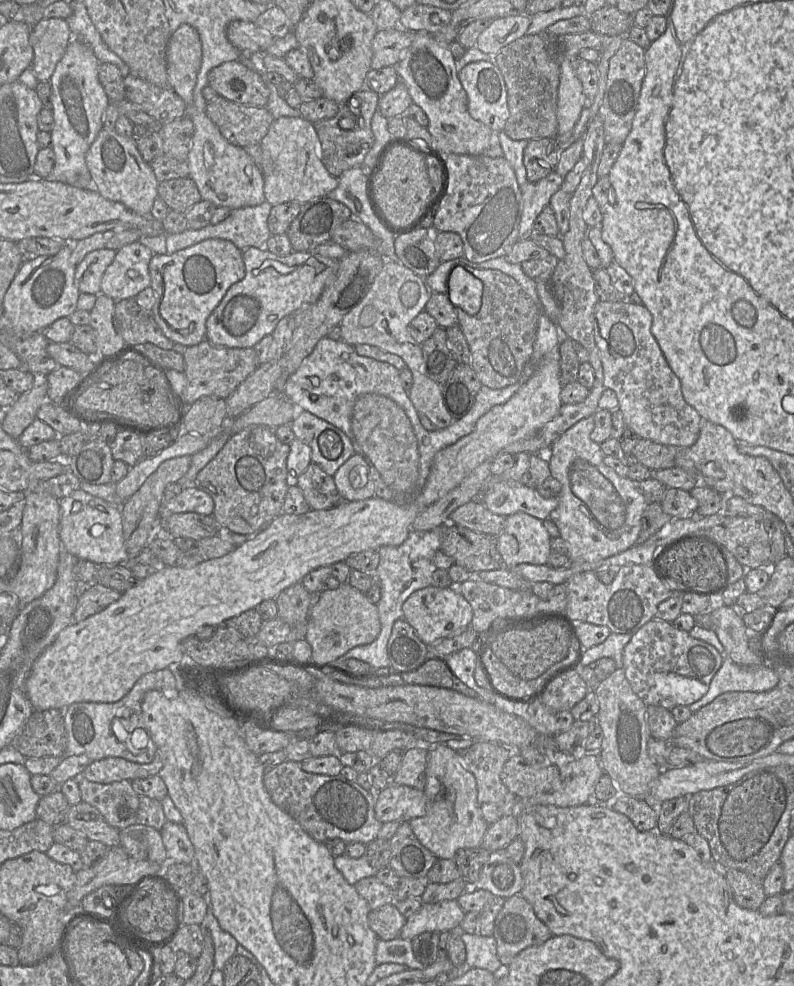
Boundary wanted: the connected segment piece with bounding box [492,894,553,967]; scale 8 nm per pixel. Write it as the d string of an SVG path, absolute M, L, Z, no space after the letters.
M520 894L503 900L494 920L492 936L503 967L523 949L544 943L551 936L547 926L535 915L531 904Z

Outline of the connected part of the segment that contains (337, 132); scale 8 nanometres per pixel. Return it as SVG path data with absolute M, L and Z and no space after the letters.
M369 89L362 90L350 97L356 104L355 117L346 116L340 122L335 117L313 123L318 136L319 158L327 171L334 177L354 167L361 167L368 151L374 143L371 119L378 109L379 94Z

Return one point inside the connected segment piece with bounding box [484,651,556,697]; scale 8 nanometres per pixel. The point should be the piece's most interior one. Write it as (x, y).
(503, 679)

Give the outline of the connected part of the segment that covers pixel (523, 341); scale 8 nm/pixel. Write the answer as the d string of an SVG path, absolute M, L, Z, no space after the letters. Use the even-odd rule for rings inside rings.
M465 267L483 283L479 312L469 315L454 307L471 351L471 367L481 383L501 389L516 383L523 385L534 373L534 342L539 324L539 310L522 286L508 274L494 269Z

